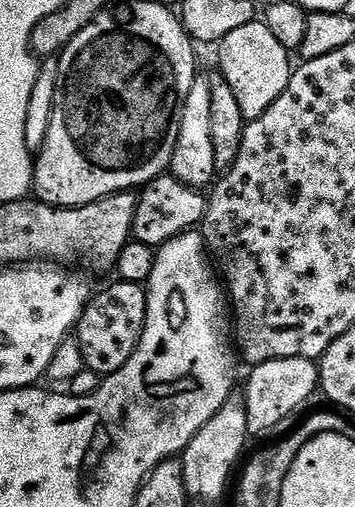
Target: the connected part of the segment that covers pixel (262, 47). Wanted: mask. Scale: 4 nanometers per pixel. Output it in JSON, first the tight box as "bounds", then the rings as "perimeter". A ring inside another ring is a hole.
{"bounds":[216,18,292,122],"perimeter":[[[255,18],[240,26],[240,30],[232,30],[232,34],[228,34],[217,45],[216,51],[217,67],[232,88],[236,102],[240,102],[242,116],[247,122],[260,118],[260,114],[264,114],[264,110],[268,110],[268,106],[272,106],[272,102],[284,94],[290,81],[292,56],[261,19]]]}

